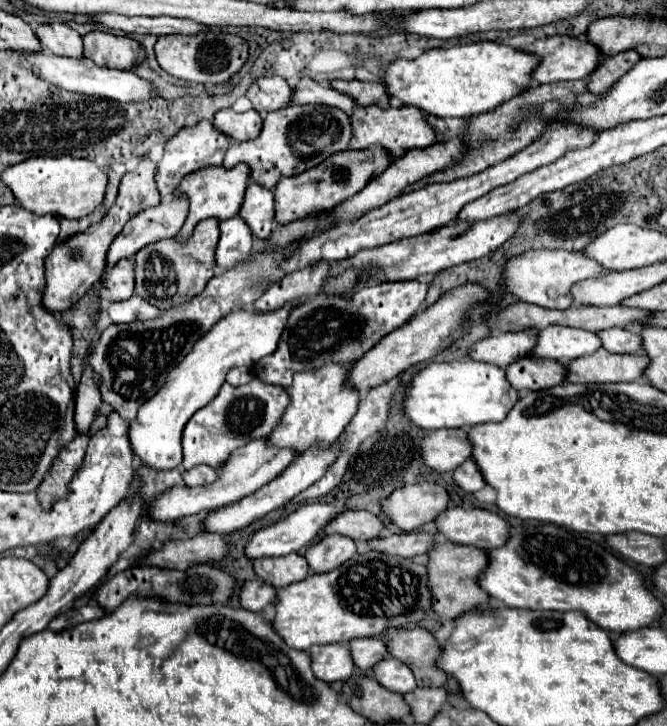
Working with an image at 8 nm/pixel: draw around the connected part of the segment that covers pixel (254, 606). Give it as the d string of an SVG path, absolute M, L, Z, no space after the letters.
M261 579L245 581L239 591L239 603L247 611L263 611L267 605L275 601L275 589L267 583L261 583Z

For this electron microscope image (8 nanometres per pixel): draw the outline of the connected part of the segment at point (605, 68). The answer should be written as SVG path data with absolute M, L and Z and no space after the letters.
M633 49L603 59L601 65L589 77L589 83L587 83L589 91L591 93L607 93L621 79L621 75L625 75L639 61L641 61L641 55Z

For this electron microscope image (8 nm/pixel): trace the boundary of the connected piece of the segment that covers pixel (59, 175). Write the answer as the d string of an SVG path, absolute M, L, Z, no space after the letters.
M71 155L61 157L29 157L3 171L1 179L13 191L23 209L37 215L55 215L65 219L81 219L103 203L107 189L107 175L101 167L87 159L75 159Z

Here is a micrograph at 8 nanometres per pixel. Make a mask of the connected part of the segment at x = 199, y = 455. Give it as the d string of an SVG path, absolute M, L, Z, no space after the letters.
M259 379L249 381L241 387L231 387L225 383L217 397L199 409L183 429L183 467L191 469L195 465L211 465L219 467L233 449L243 447L253 439L261 439L271 433L271 429L279 423L285 407L289 405L289 395L283 387L265 385Z

